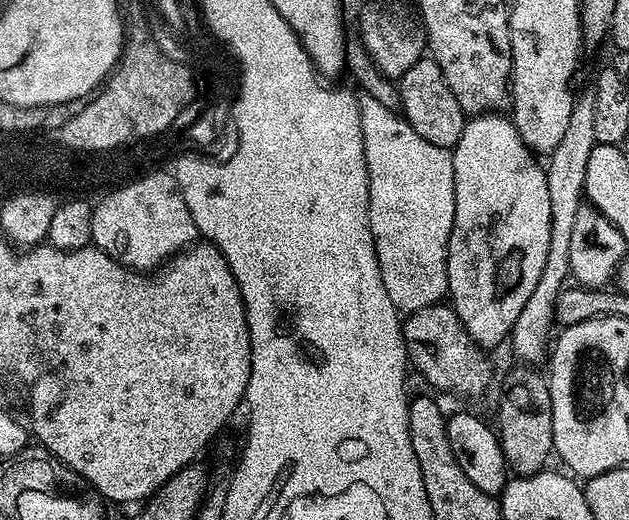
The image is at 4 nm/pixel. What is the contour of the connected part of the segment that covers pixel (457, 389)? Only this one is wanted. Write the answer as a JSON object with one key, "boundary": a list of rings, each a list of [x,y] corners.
{"boundary":[[[439,302],[424,310],[409,313],[402,325],[402,337],[409,363],[418,367],[419,374],[432,387],[442,392],[455,392],[458,396],[478,396],[489,386],[487,353],[479,350],[470,339],[468,330],[464,330],[453,307]]]}

